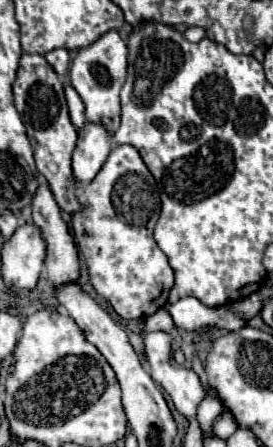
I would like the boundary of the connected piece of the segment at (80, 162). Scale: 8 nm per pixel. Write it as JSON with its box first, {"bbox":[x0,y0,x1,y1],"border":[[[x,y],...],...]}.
{"bbox":[73,123,111,183],"border":[[[85,123],[79,129],[79,141],[73,153],[73,175],[77,181],[89,183],[105,163],[111,151],[111,135],[103,125]]]}

